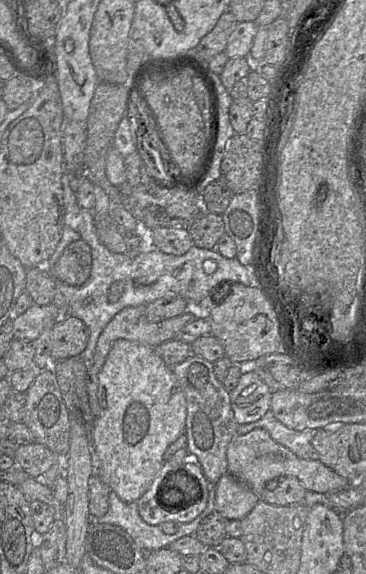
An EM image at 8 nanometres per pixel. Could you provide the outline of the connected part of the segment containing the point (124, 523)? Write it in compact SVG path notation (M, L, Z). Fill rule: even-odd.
M209 483L208 502L203 512L189 523L180 525L174 534L166 534L160 525L150 525L140 516L137 502L126 503L114 492L109 496L109 509L102 517L94 517L93 522L121 527L140 549L149 551L169 547L174 541L187 535L194 535L200 522L215 512L215 484Z

